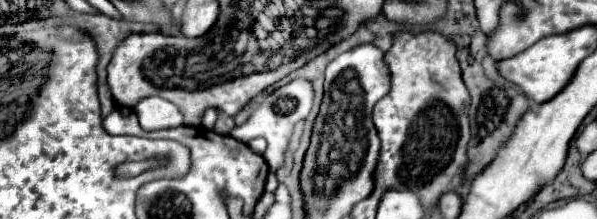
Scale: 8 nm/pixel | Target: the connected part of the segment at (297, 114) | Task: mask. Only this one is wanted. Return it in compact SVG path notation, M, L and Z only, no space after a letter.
M296 77L288 85L282 85L282 87L274 89L272 93L268 93L260 101L260 105L252 111L248 121L232 131L232 137L238 139L238 141L250 141L254 137L266 139L268 141L268 149L264 151L262 157L268 163L270 171L278 171L284 165L284 155L288 151L288 145L290 145L290 139L292 139L296 123L308 117L308 113L312 109L312 103L314 103L314 87L312 87L312 83L308 79L304 79L304 77Z

